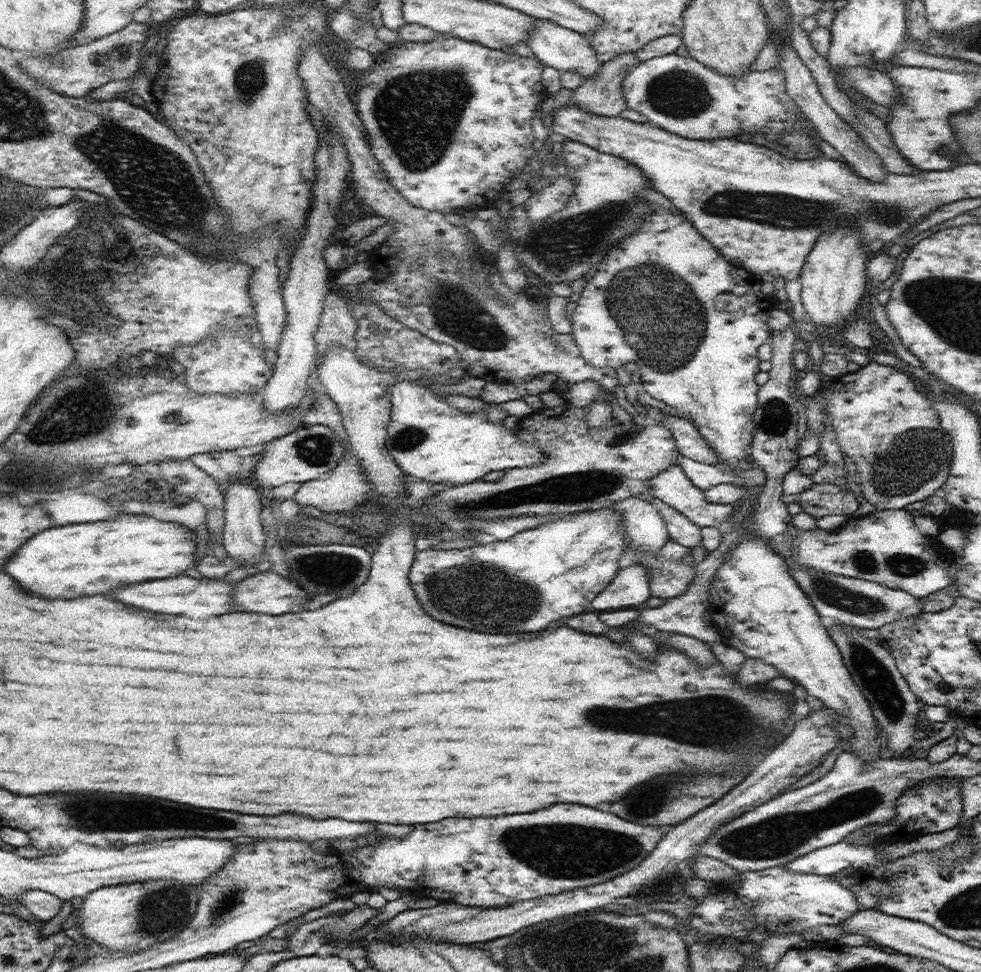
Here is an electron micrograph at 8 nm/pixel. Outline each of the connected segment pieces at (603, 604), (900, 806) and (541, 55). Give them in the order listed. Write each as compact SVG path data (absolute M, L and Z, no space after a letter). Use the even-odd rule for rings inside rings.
M635 564L617 572L616 578L592 600L592 610L614 611L629 609L650 599L649 570L646 565Z
M931 777L919 783L922 785L910 787L899 795L893 820L870 824L877 827L876 834L882 843L910 842L910 840L916 840L925 834L944 832L944 830L958 826L963 812L961 797L963 779L957 780L957 782L944 783L944 777Z
M533 20L533 29L529 32L527 45L543 65L553 66L559 71L576 71L585 79L594 76L602 66L586 35L560 26L551 20Z

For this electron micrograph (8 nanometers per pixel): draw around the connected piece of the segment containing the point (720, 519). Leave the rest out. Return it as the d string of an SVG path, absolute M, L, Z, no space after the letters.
M678 463L672 464L672 466L660 472L659 475L650 479L649 491L651 496L659 498L662 502L672 506L672 508L676 508L680 514L684 514L686 518L690 519L690 522L693 522L700 528L704 526L724 528L727 526L729 518L735 509L734 503L714 504L706 500L704 491L701 491L697 486L692 484L692 481L686 476L684 469Z

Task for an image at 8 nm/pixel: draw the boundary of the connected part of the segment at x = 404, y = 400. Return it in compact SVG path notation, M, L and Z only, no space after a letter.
M408 380L399 382L390 388L389 398L391 399L391 419L387 426L385 445L388 454L408 476L426 482L461 485L479 480L492 470L527 468L545 461L542 444L523 442L522 435L516 434L512 429L508 430L504 427L503 421L498 423L488 421L485 412L466 413L454 409L444 401L444 398L428 391L422 384Z

